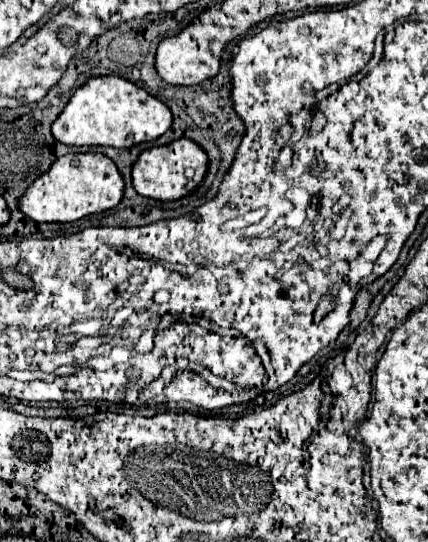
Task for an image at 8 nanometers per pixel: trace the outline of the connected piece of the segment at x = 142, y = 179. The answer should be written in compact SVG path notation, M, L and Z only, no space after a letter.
M180 138L174 140L172 144L166 146L154 146L148 148L140 154L138 162L134 164L132 170L132 182L138 194L154 198L154 200L164 200L164 202L172 202L172 200L180 200L188 194L192 194L200 182L204 180L206 172L208 172L208 154L204 152L202 146L198 146L196 142L188 140L188 138Z

